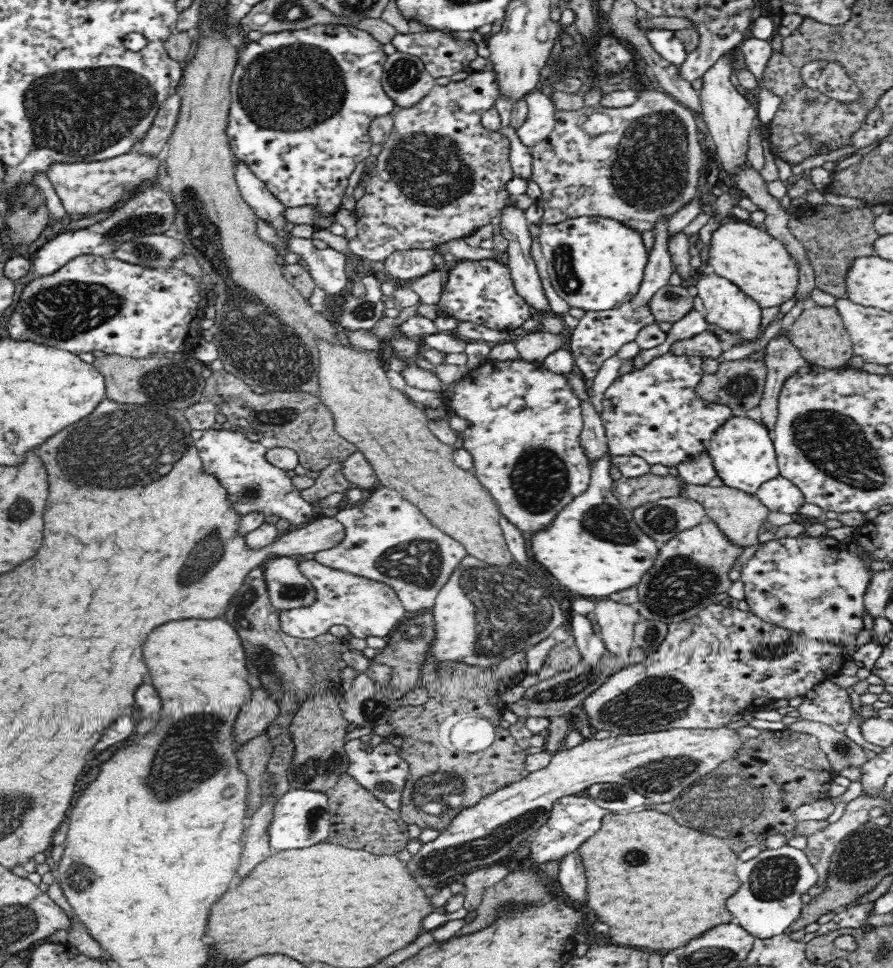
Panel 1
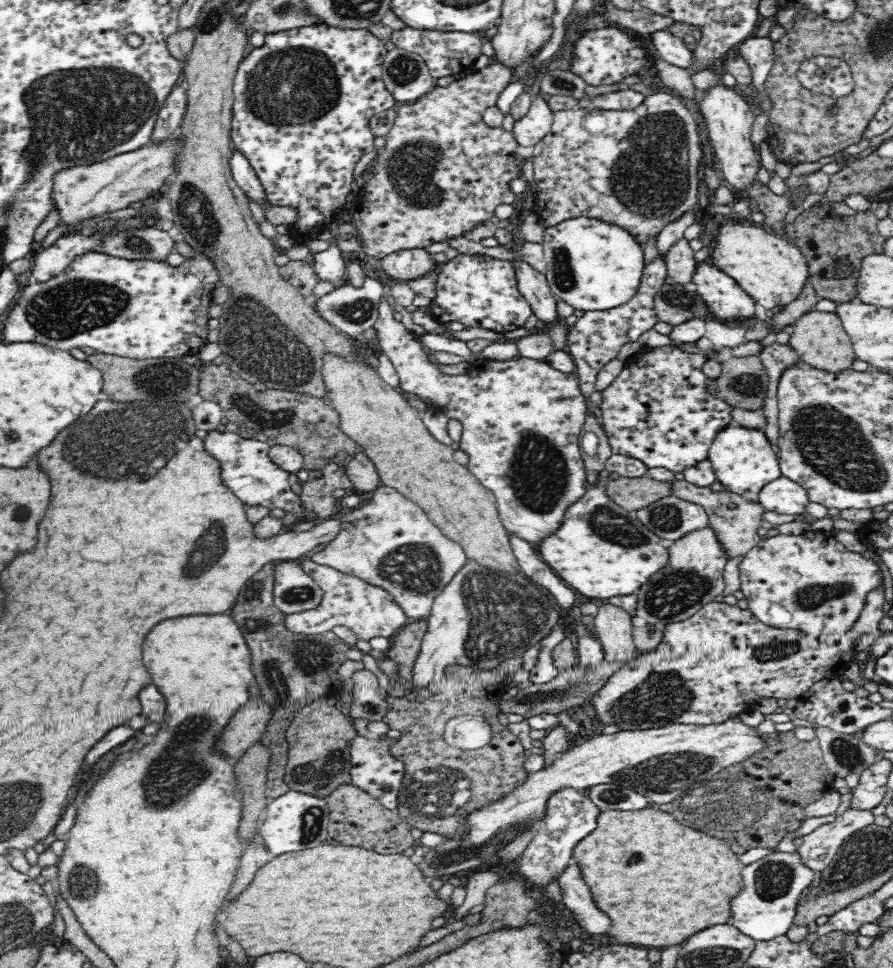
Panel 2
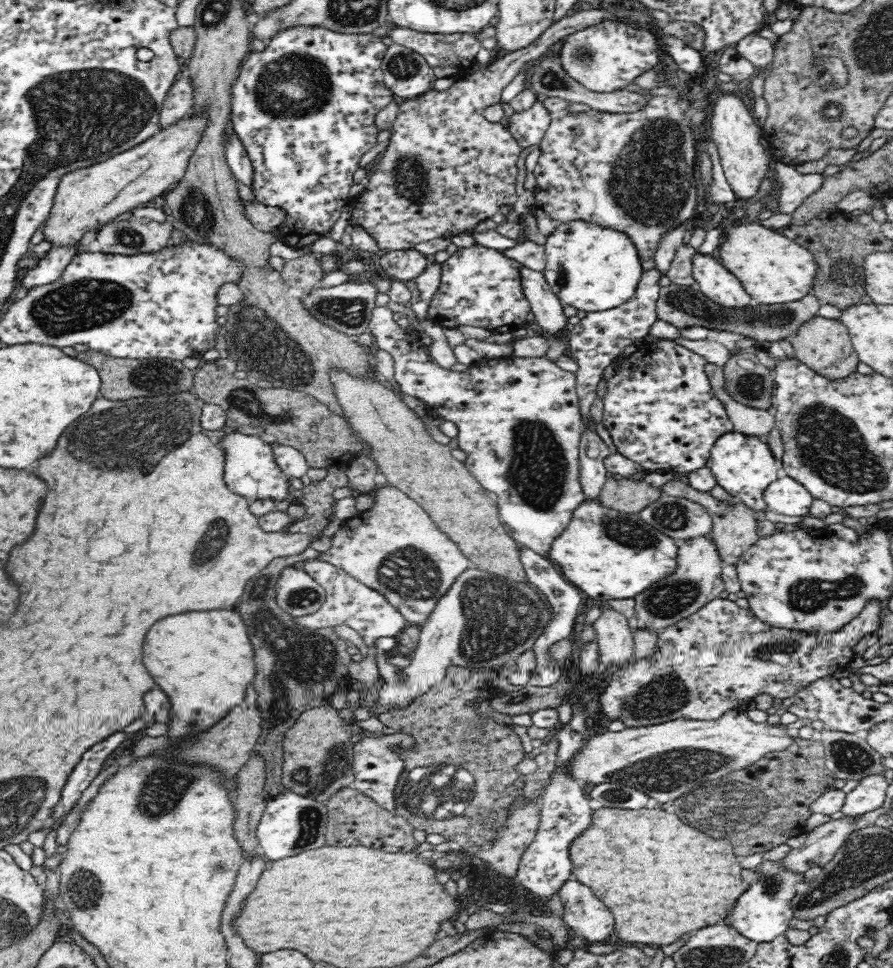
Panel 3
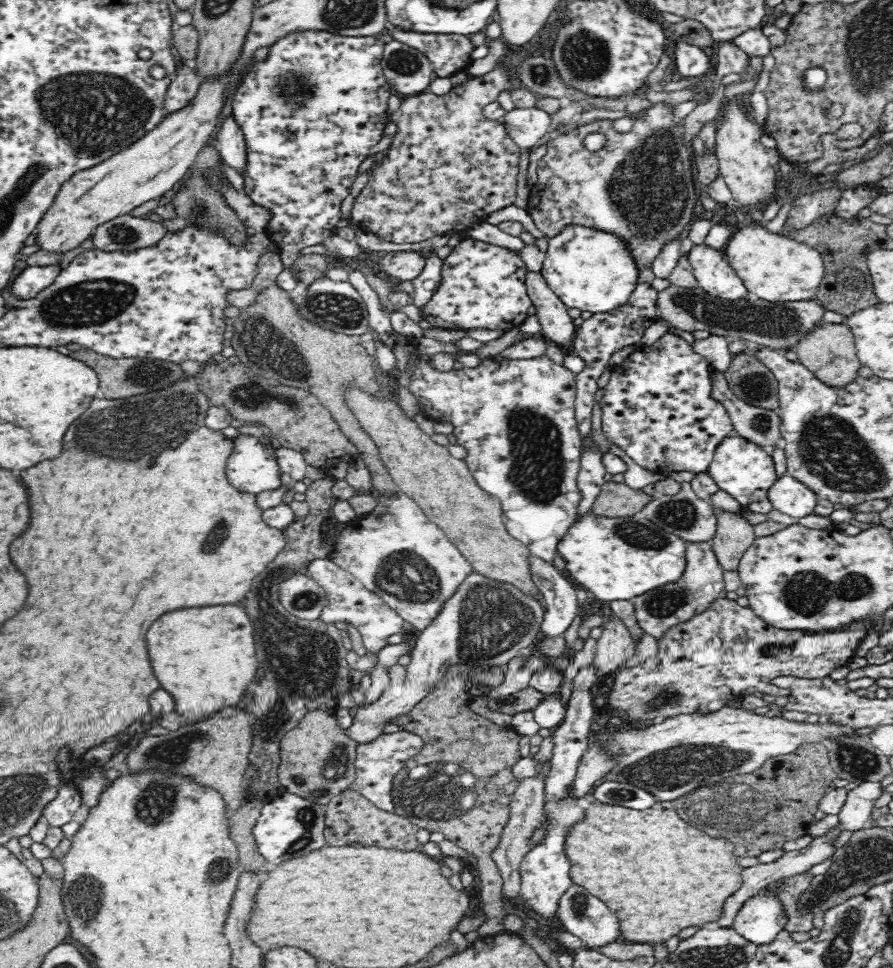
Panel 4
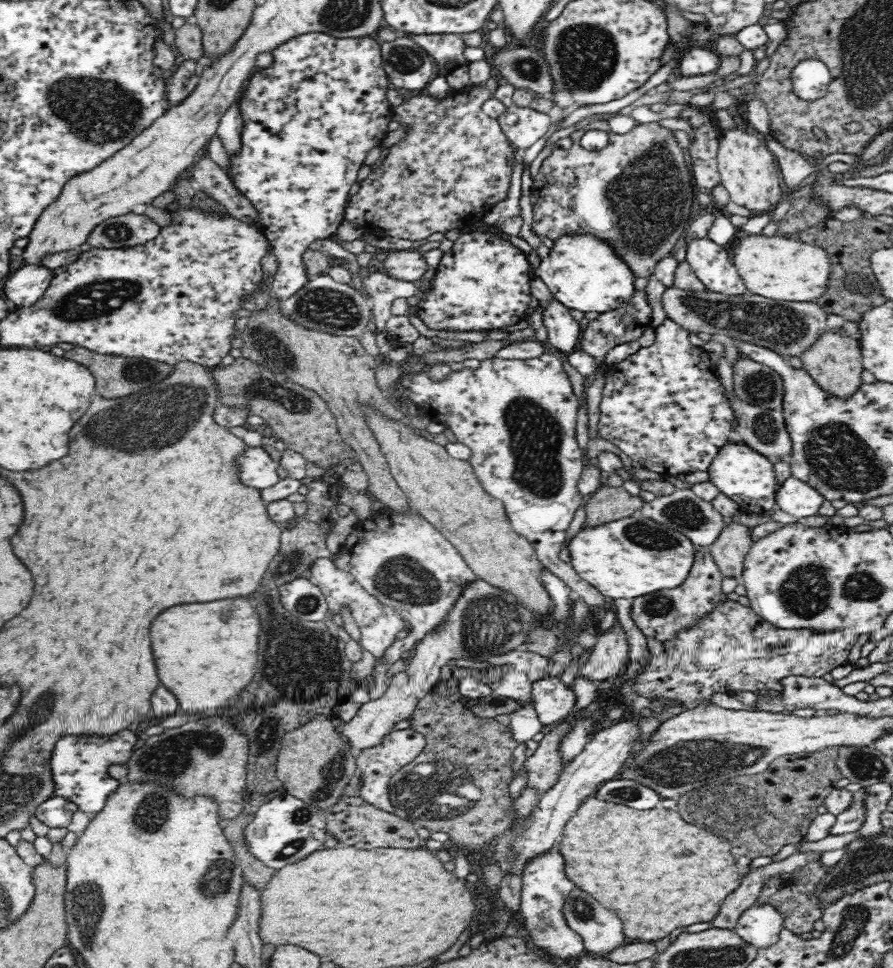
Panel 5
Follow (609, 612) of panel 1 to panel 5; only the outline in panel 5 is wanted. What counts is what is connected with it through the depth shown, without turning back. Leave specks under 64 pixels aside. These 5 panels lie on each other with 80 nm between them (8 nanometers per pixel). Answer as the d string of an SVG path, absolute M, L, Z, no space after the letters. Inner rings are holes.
M615 624L597 637L588 664L582 666L579 676L587 676L596 683L606 678L618 678L627 670L630 661L626 631Z

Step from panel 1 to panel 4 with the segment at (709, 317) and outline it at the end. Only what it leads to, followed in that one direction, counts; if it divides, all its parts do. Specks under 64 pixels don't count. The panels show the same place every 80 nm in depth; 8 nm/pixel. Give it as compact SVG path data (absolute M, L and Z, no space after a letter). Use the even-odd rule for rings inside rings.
M704 244L694 245L689 251L688 256L699 287L710 296L722 300L747 299L750 292L748 292L743 280L736 274L736 271L730 267L721 249L712 249L712 247Z

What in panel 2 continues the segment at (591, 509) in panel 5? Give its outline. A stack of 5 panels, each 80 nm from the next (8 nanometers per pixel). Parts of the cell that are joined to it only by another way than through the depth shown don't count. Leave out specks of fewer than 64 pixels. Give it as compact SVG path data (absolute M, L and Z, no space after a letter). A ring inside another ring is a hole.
M647 475L636 478L609 479L606 485L608 496L628 511L640 510L652 502L672 495L673 481L658 481Z

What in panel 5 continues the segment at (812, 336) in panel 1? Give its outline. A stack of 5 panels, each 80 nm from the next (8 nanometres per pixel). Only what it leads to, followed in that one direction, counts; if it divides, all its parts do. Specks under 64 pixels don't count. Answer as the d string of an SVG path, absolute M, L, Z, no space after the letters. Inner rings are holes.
M836 328L836 330L826 330L816 342L806 348L799 356L803 364L803 369L809 372L809 375L828 392L840 397L846 398L854 394L854 390L862 383L860 374L864 370L861 362L861 352L858 339L852 337L848 330Z

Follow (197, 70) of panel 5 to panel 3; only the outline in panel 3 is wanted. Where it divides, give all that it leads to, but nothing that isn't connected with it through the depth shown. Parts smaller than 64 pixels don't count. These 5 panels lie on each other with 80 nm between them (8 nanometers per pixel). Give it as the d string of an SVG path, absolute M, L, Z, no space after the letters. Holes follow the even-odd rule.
M187 74L180 76L164 101L160 114L159 129L166 130L176 126L180 120L190 116L193 112L193 85Z

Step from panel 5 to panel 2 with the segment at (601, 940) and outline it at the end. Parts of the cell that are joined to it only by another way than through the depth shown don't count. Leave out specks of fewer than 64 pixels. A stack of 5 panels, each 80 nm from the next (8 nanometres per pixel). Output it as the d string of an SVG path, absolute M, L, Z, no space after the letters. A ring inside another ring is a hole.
M573 858L562 870L558 880L562 895L561 902L570 910L580 930L586 930L590 934L606 934L610 930L610 918L596 908L590 888L586 886L580 867Z

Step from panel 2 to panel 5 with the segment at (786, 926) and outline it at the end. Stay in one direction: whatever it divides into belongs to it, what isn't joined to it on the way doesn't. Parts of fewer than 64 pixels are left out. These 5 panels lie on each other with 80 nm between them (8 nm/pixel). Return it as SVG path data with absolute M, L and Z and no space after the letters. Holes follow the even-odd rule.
M754 902L748 910L740 914L733 930L746 942L760 949L778 942L784 928L784 919L774 906Z

